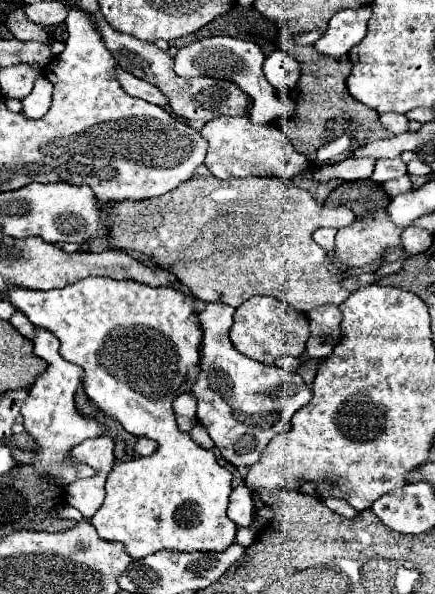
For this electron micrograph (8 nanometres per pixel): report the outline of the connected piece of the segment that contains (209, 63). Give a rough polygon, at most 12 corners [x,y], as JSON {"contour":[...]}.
{"contour":[[203,38],[175,54],[183,78],[235,82],[253,98],[249,120],[283,114],[255,42]]}

